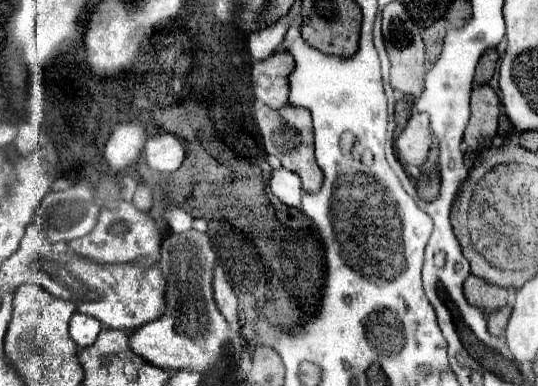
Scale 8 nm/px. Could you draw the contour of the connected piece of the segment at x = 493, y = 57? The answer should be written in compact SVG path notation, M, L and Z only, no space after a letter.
M496 49L488 51L488 53L480 59L480 63L478 63L478 67L476 67L476 77L474 77L474 81L476 81L478 85L486 85L486 83L492 79L494 69L496 69L496 61L498 61Z

